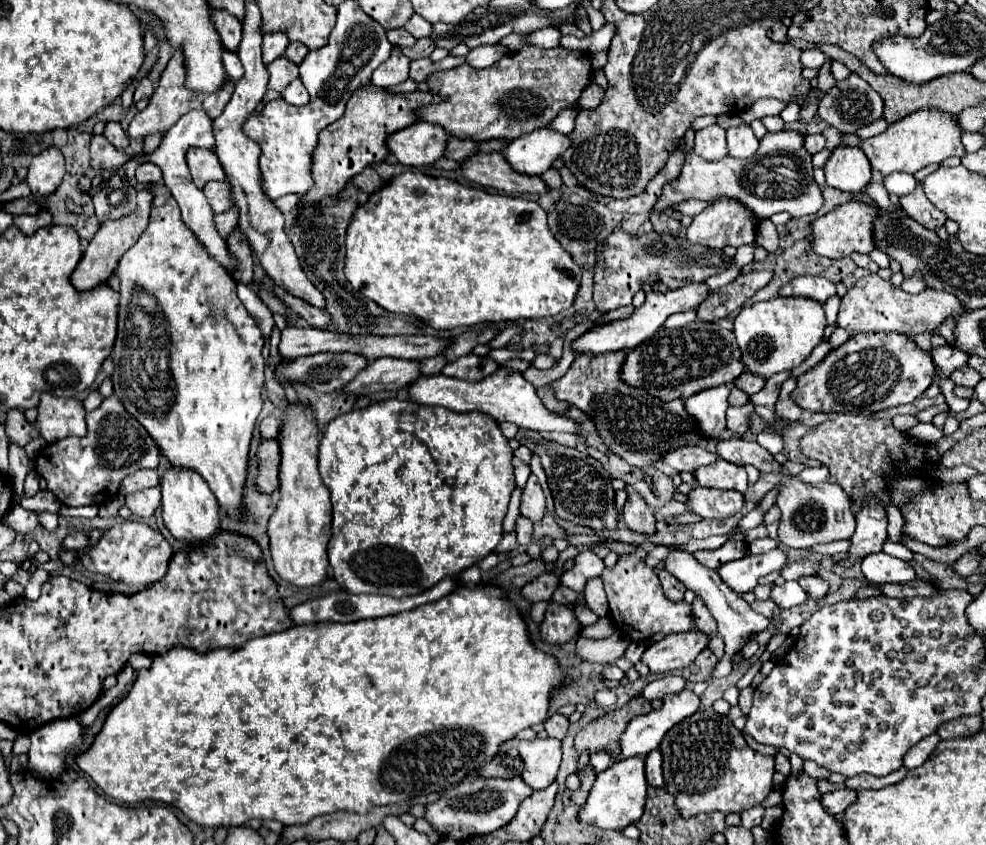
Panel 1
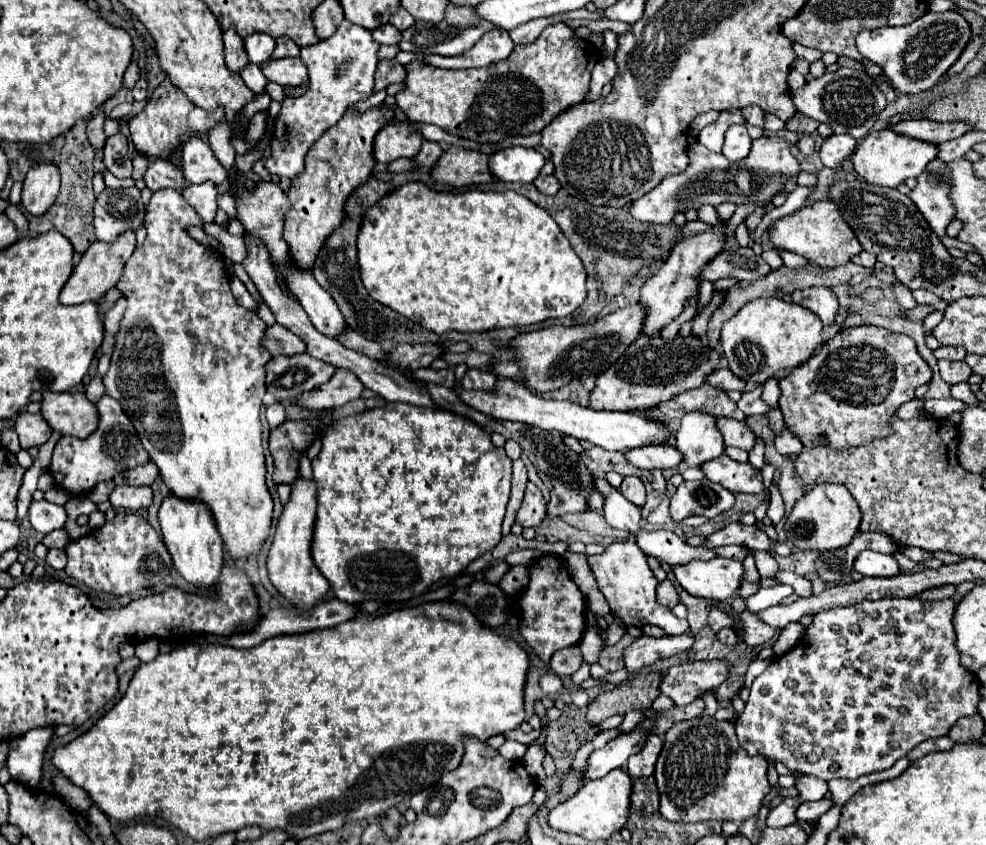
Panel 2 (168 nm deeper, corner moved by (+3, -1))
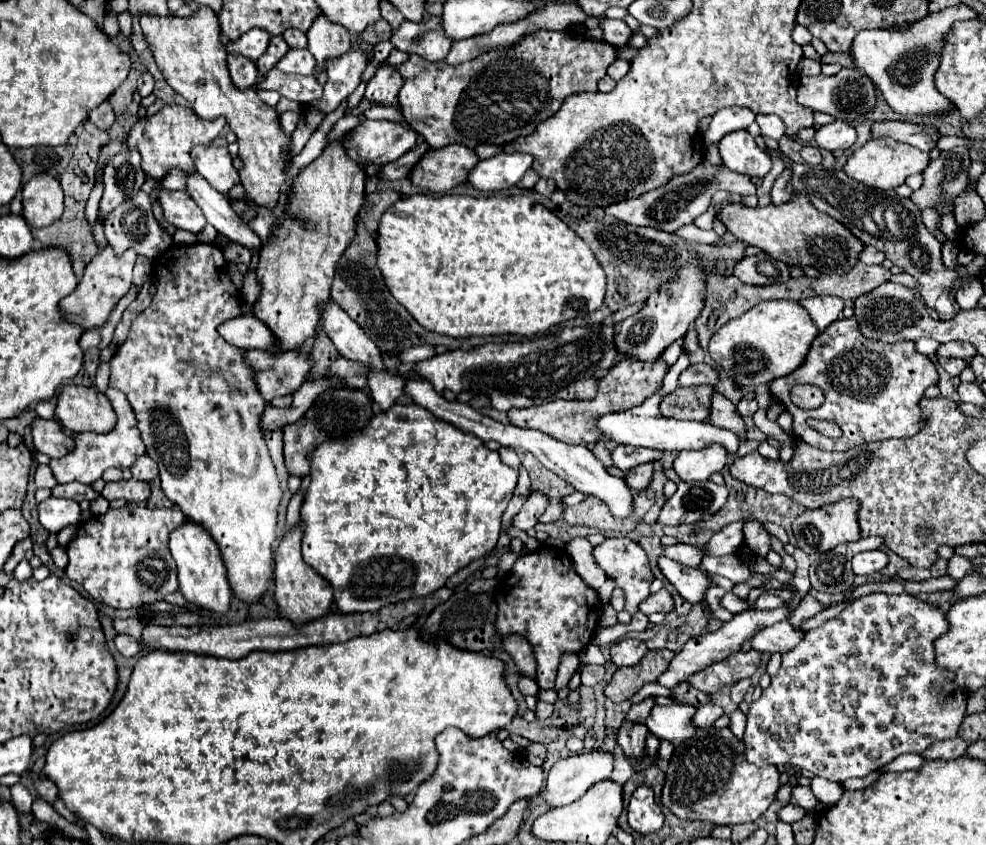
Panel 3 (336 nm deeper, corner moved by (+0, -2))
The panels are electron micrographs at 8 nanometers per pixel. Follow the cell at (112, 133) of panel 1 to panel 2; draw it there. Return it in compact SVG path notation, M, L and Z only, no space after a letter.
M116 133L106 139L104 145L104 165L118 179L126 179L132 175L132 157L128 155L130 143L122 133Z

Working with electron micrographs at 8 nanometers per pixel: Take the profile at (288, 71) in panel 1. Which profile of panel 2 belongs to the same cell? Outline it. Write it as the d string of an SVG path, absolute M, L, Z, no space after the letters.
M300 57L276 59L262 65L264 75L278 85L304 85L308 81L308 69L300 61Z

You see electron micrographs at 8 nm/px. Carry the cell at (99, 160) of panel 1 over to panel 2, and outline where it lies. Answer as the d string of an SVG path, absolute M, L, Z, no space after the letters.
M98 111L98 113L88 121L88 139L90 139L90 143L94 145L94 149L102 149L102 147L104 147L104 141L106 141L104 121L106 121L104 111Z

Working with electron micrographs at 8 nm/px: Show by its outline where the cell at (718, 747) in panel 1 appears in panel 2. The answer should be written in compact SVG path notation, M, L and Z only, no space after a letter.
M694 717L668 729L656 761L654 779L660 791L662 817L682 823L706 819L742 823L758 815L762 799L770 791L768 761L744 753L736 739L734 725L714 717Z

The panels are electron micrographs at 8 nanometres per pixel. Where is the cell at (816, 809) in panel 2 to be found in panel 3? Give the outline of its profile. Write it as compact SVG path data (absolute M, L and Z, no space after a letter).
M787 804L787 806L783 806L783 808L779 810L779 814L777 814L777 816L779 816L779 820L793 824L793 822L801 820L805 814L807 814L807 812L805 812L801 806L795 806L795 804Z

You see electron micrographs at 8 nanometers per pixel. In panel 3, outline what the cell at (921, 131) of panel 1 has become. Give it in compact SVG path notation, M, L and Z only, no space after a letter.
M871 138L865 146L861 146L859 150L855 150L847 164L845 164L845 172L855 178L857 182L871 186L871 188L879 188L879 190L891 190L897 188L905 182L907 176L913 174L923 174L925 168L929 166L929 154L921 152L915 146L909 144L901 144L897 140L889 140L889 138Z

